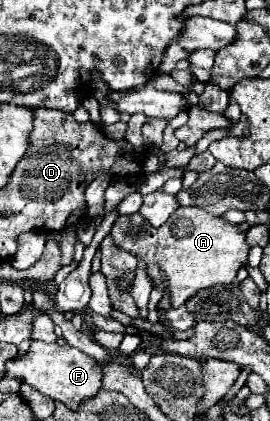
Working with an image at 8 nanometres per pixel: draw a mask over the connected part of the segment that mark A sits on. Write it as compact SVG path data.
M183 206L179 210L175 210L161 228L149 226L145 222L145 218L141 218L139 214L119 216L112 226L110 236L114 243L125 251L128 251L128 248L132 250L134 242L137 242L137 258L143 258L147 262L149 274L151 274L155 286L161 286L161 274L167 274L169 286L165 288L165 292L171 292L173 308L183 306L189 298L193 298L203 288L211 288L217 284L231 284L235 280L237 272L247 266L247 254L251 250L251 246L245 240L245 232L241 232L237 224L231 224L225 218L213 216L201 208L183 208Z

